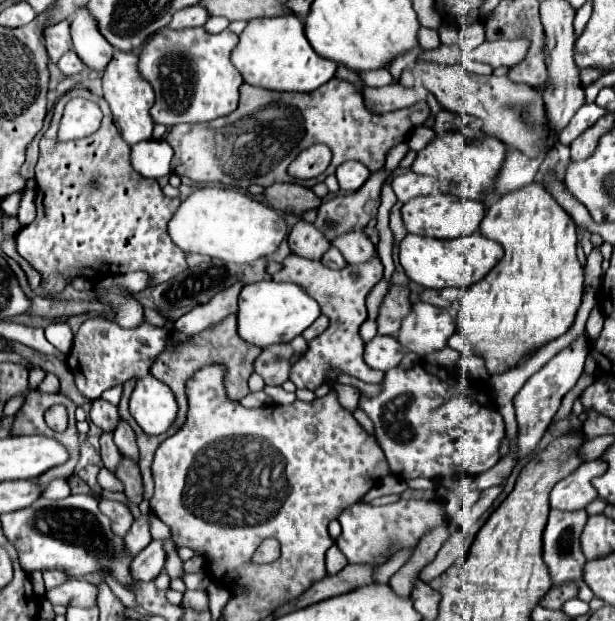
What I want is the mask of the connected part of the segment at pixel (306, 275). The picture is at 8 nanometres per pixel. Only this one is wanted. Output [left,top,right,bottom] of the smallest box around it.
[271,254,385,390]

